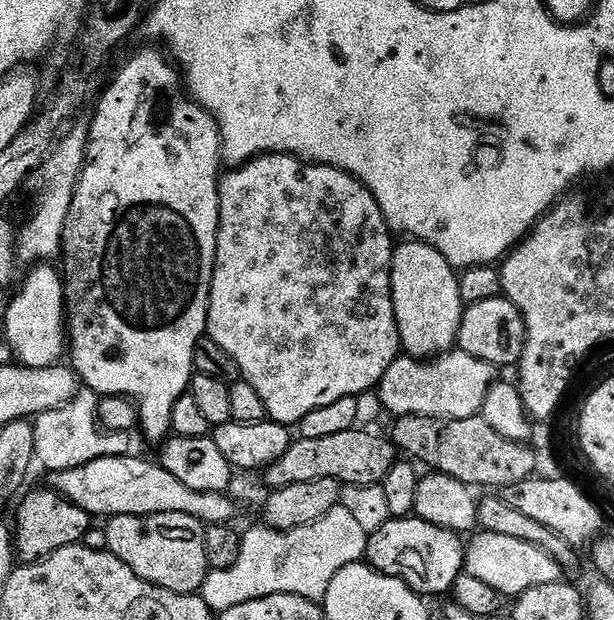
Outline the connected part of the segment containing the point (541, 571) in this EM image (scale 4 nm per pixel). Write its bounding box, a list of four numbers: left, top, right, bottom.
[465,531,562,599]

